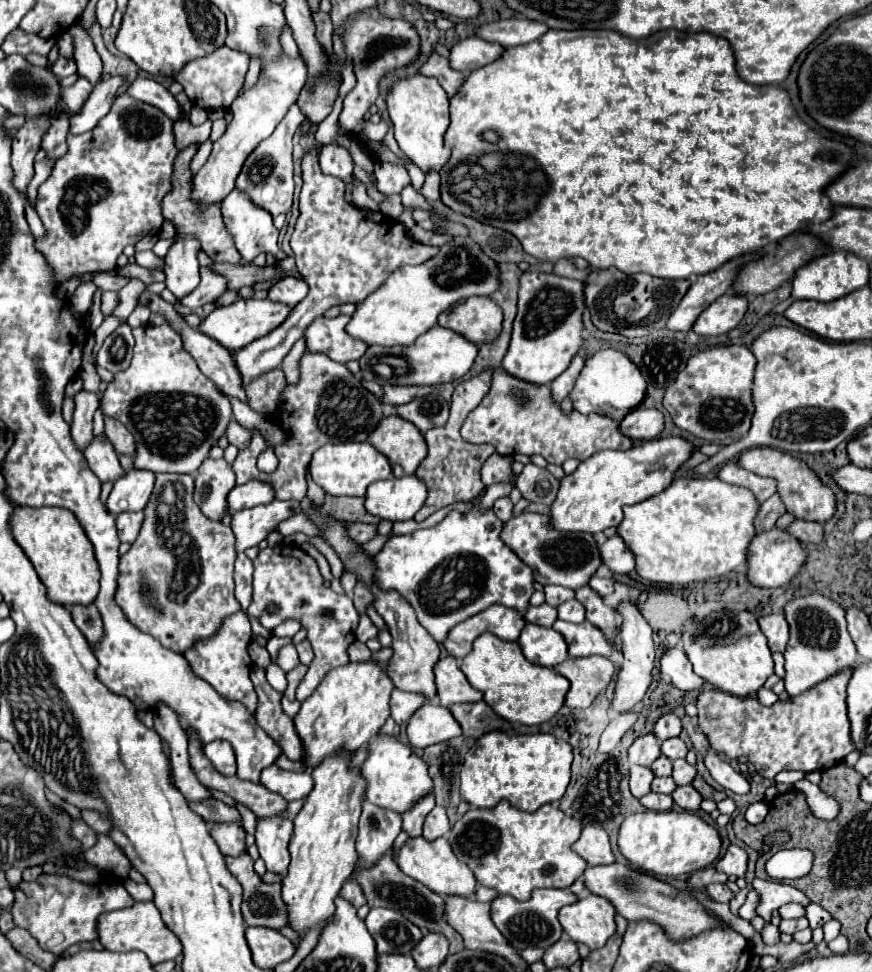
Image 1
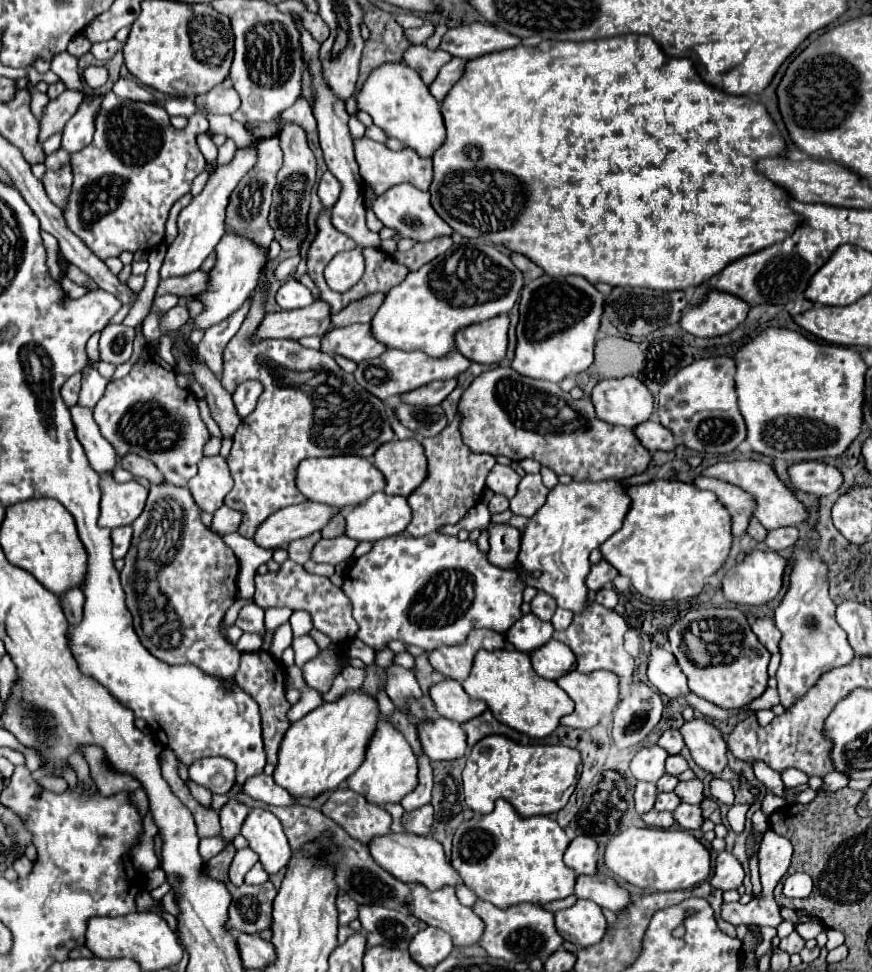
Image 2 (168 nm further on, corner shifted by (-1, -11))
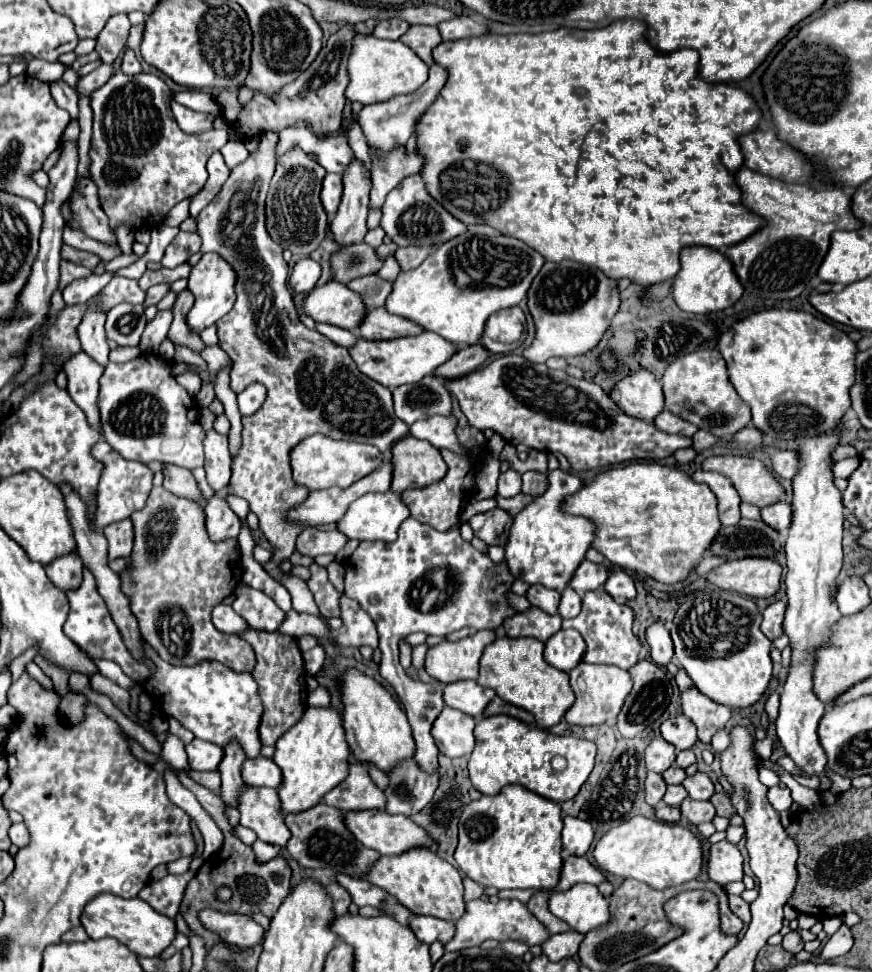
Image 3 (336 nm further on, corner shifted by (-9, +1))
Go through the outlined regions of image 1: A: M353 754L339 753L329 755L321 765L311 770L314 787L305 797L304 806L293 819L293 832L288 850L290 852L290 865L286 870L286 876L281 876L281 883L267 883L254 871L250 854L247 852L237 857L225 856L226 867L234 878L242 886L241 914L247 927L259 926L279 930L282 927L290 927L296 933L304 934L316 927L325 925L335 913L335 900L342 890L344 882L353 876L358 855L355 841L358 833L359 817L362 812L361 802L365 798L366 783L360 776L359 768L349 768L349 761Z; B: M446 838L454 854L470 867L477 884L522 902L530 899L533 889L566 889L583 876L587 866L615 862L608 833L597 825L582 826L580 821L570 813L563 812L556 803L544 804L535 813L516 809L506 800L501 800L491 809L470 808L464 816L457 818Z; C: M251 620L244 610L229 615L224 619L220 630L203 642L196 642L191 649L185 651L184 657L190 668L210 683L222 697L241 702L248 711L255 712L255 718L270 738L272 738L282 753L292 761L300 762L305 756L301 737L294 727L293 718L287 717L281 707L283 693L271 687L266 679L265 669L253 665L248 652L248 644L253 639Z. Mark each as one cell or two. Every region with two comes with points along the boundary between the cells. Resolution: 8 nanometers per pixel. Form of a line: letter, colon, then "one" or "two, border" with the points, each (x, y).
A: two, border (281, 883), (280, 896), (285, 905), (288, 925)
B: two, border (583, 826), (579, 836), (571, 844), (571, 848), (587, 865)
C: two, border (253, 665), (249, 670), (249, 679), (256, 693), (255, 711)

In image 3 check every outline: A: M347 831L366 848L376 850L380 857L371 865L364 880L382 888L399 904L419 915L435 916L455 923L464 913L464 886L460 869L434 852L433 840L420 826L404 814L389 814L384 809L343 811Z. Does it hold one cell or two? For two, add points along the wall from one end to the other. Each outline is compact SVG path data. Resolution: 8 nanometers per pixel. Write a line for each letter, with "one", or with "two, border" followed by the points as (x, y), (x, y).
A: two, border (432, 847), (408, 847), (398, 854), (380, 855)

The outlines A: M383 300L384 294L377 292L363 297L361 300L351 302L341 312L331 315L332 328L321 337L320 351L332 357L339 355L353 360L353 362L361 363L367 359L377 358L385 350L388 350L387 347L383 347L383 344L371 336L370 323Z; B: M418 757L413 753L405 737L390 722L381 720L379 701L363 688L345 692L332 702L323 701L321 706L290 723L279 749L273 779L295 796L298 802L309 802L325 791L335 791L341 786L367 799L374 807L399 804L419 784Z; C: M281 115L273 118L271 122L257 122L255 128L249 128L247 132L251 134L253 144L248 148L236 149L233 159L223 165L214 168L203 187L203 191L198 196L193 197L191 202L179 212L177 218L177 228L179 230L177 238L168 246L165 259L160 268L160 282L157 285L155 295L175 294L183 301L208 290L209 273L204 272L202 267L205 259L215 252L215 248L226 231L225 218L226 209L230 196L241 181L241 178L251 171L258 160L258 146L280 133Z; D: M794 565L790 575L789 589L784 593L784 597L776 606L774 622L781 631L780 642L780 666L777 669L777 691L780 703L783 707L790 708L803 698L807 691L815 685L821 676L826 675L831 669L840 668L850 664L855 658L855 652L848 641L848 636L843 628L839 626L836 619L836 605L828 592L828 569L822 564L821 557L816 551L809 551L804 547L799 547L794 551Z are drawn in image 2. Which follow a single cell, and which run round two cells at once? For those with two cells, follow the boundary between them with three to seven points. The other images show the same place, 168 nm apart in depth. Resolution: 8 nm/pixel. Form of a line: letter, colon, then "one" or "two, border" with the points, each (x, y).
A: two, border (369, 324), (354, 322), (344, 326), (332, 327)
B: two, border (380, 719), (376, 723), (374, 733), (366, 747), (364, 759), (345, 780), (345, 785)
C: two, border (200, 269), (195, 269), (182, 276), (166, 276), (161, 278)
D: one

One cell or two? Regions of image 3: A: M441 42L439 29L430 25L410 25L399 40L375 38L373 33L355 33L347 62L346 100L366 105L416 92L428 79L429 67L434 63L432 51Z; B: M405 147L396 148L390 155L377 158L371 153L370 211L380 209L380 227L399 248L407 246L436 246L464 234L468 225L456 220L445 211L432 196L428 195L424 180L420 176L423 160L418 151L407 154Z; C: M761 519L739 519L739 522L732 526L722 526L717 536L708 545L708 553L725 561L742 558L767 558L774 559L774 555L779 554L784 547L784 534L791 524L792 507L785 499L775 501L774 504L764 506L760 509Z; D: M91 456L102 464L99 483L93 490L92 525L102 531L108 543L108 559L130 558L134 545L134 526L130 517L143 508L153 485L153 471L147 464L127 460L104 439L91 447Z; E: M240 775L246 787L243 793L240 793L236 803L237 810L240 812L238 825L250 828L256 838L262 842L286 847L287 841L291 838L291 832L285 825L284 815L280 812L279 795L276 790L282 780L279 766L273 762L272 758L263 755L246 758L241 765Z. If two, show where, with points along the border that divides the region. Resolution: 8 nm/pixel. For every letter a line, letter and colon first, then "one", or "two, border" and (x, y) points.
A: two, border (399, 40), (405, 43), (429, 66)
B: two, border (419, 173), (407, 175), (385, 197), (380, 208)
C: two, border (761, 519), (772, 527), (783, 534)
D: two, border (129, 519), (125, 518), (109, 523), (101, 530)
E: two, border (246, 785), (265, 785), (275, 789)

